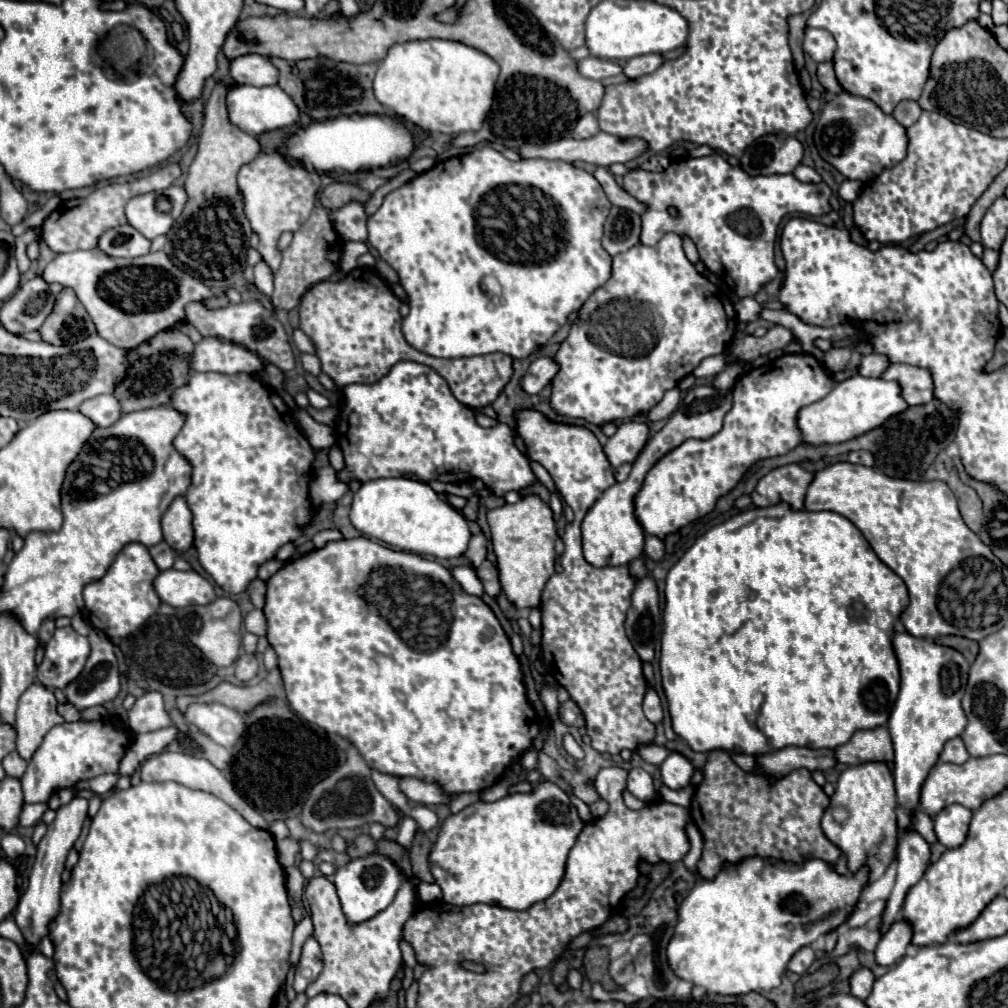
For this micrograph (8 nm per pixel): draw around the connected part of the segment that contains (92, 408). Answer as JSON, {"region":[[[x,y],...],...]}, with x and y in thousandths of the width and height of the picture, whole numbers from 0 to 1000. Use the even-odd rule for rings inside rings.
{"region":[[[101,391],[91,397],[85,397],[77,407],[83,409],[95,423],[101,423],[101,425],[111,423],[123,411],[119,405],[119,399],[111,391]]]}

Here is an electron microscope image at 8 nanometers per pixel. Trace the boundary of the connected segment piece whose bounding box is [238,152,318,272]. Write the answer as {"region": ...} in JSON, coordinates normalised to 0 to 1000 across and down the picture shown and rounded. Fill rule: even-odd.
{"region":[[[258,151],[256,157],[242,163],[236,175],[236,183],[242,190],[244,214],[250,222],[250,228],[258,234],[256,248],[262,260],[274,270],[280,256],[276,238],[280,230],[294,230],[306,218],[313,200],[315,171],[306,171],[300,163],[288,163],[278,151]]]}

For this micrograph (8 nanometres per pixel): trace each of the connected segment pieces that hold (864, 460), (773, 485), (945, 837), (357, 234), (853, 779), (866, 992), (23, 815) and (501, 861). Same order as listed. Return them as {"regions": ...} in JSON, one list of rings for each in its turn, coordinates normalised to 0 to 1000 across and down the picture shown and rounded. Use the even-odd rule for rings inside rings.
{"regions":[[[[851,446],[851,448],[843,448],[841,456],[845,460],[857,460],[857,462],[867,462],[867,450],[861,446]]],[[[780,460],[764,466],[754,474],[746,488],[750,502],[766,502],[774,496],[782,498],[790,506],[798,506],[798,492],[808,476],[808,468],[798,466],[794,460]]],[[[942,798],[940,802],[933,804],[927,812],[927,825],[931,829],[931,835],[938,841],[954,839],[960,827],[962,812],[964,806],[954,798]]],[[[347,200],[339,204],[337,208],[327,210],[327,218],[331,220],[331,226],[343,236],[343,238],[355,238],[363,240],[363,210],[357,200]]],[[[857,756],[845,762],[839,762],[831,776],[827,790],[823,792],[823,802],[817,806],[815,823],[825,833],[835,847],[841,851],[843,865],[849,865],[853,859],[863,859],[863,875],[871,873],[889,845],[891,817],[889,817],[889,786],[887,772],[879,756]],[[827,800],[837,800],[841,804],[839,815],[829,815],[825,810]]],[[[851,960],[849,964],[845,964],[845,968],[841,970],[841,976],[843,976],[843,986],[853,990],[853,992],[859,992],[865,984],[865,976],[867,976],[867,966],[861,962],[861,960]]],[[[24,798],[20,806],[20,819],[36,819],[46,802],[46,798]]],[[[538,776],[530,786],[506,788],[488,798],[472,796],[454,808],[446,808],[438,819],[427,847],[427,865],[438,881],[438,891],[448,899],[466,899],[472,895],[488,897],[504,903],[522,903],[532,895],[542,893],[556,879],[562,851],[579,821],[571,802],[560,784],[550,776]]]]}

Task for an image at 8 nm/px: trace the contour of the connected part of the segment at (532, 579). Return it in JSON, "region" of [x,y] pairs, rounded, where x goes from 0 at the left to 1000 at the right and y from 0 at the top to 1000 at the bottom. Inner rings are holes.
{"region":[[[524,490],[516,494],[512,500],[500,500],[496,504],[488,504],[482,510],[486,520],[486,536],[494,554],[496,579],[502,587],[504,595],[514,601],[534,601],[538,585],[546,571],[550,569],[550,538],[554,534],[552,518],[548,504],[532,490]]]}

